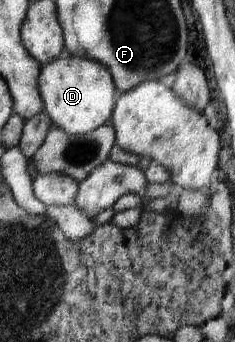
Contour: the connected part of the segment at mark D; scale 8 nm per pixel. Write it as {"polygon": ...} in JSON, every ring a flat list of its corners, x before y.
{"polygon":[[70,55,68,58,58,57,41,67,38,90,52,126,68,134,82,135,110,122,118,88,105,66,88,57]]}

